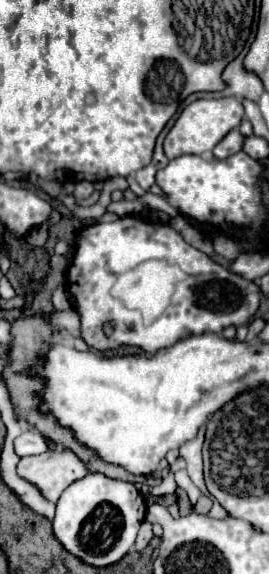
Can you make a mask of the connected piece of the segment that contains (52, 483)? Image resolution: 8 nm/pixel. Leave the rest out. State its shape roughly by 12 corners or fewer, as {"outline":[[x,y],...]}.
{"outline":[[69,448],[21,458],[19,476],[57,502],[87,466]]}

